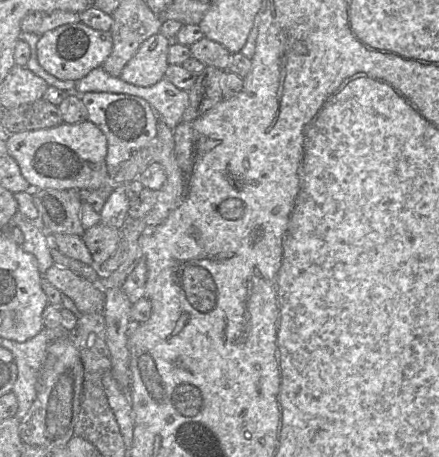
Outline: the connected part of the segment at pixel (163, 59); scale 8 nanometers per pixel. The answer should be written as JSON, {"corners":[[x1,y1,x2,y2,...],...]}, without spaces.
{"corners":[[160,32,146,39,128,61,119,76,139,87,151,87,165,78,169,45,173,40]]}

